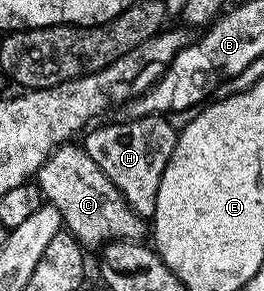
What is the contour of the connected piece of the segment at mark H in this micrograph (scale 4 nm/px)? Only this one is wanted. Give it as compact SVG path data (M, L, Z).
M141 116L137 120L121 118L118 124L105 124L102 128L96 128L83 140L85 152L91 154L103 174L111 178L111 182L121 191L127 206L131 206L135 214L142 218L152 218L157 205L159 182L175 150L178 129L171 127L165 116Z

